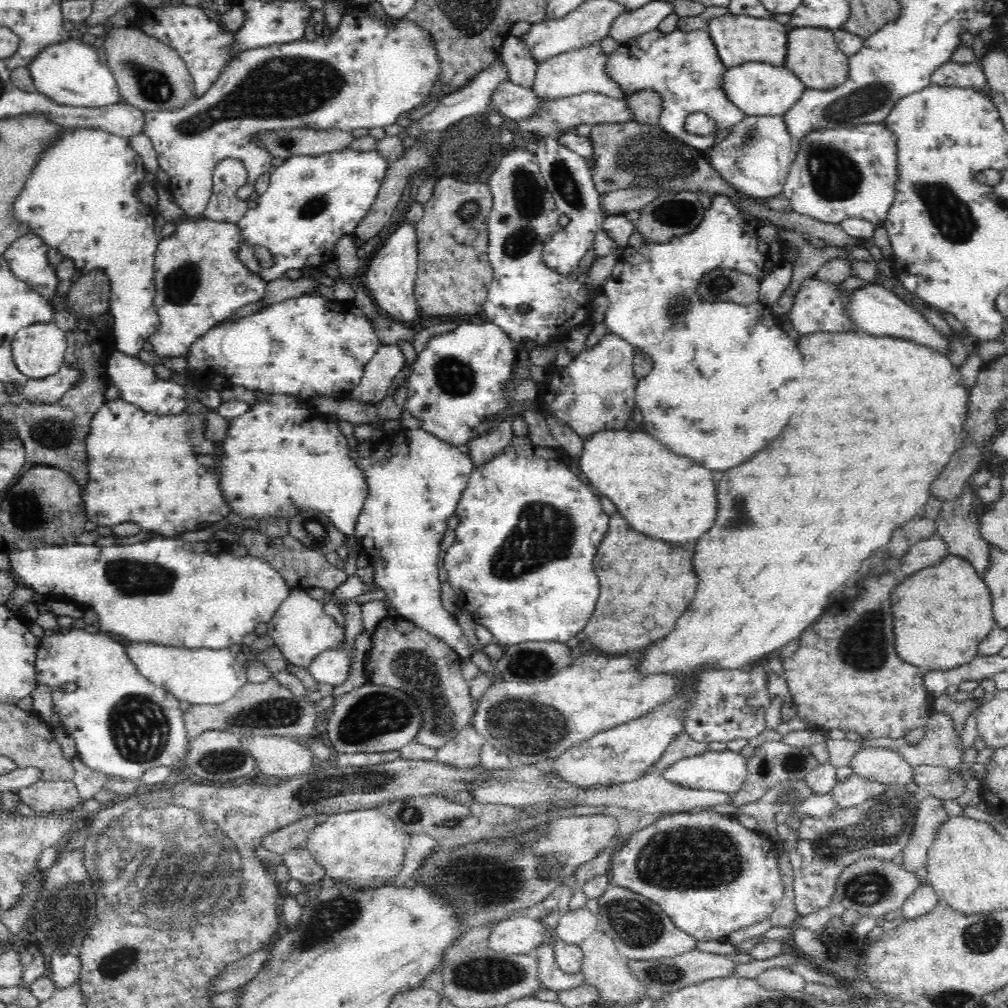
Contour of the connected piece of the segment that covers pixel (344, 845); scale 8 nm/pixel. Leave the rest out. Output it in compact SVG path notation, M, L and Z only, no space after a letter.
M374 807L331 814L325 822L316 825L308 833L306 849L312 854L316 863L325 869L325 874L333 879L348 883L352 887L378 888L402 870L406 850L410 846L410 836L410 833L404 832L396 826L396 823L386 814L386 810L382 807Z

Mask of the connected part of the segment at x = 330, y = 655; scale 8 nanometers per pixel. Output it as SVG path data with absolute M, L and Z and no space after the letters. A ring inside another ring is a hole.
M328 649L317 654L309 664L309 672L318 682L331 684L341 690L343 682L349 677L351 660L344 649Z

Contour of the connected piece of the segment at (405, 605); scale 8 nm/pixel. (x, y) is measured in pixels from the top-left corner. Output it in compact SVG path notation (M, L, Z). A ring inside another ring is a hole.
M397 430L384 434L374 443L370 458L358 458L356 464L364 473L368 496L356 522L354 535L361 542L361 552L368 555L374 567L374 582L386 593L386 599L397 614L434 636L440 637L461 660L471 658L476 648L462 633L455 617L442 605L441 582L438 578L440 542L446 532L446 522L456 514L456 507L473 473L472 460L449 442L436 438L427 430Z

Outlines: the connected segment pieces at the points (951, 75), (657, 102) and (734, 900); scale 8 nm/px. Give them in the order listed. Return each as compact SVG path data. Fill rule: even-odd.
M980 60L964 64L948 61L934 71L931 82L938 86L973 88L989 95L988 77L984 74L982 66Z
M637 90L624 96L626 103L630 105L634 121L642 124L659 124L659 116L663 108L663 100L660 94L654 90Z
M702 809L666 815L632 834L613 856L609 875L612 884L658 904L676 928L696 941L723 940L734 930L769 919L780 906L785 893L779 870L780 856L773 841L756 829L740 825L738 816Z

